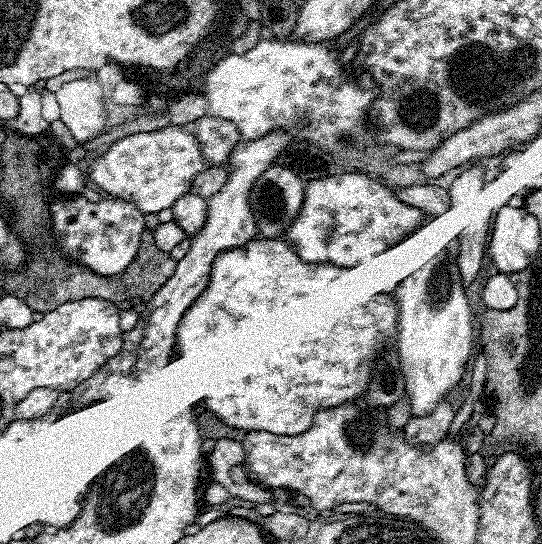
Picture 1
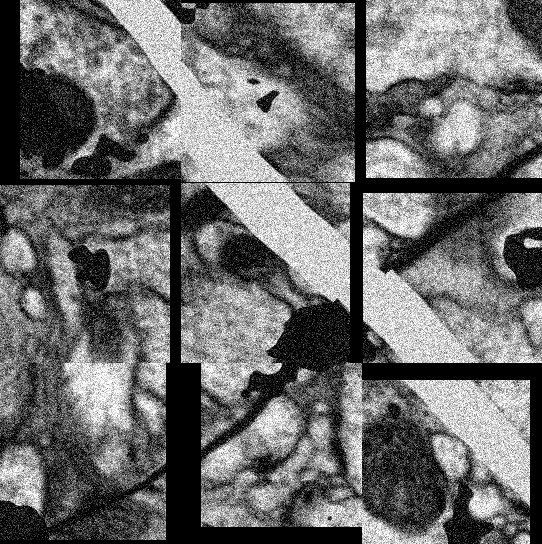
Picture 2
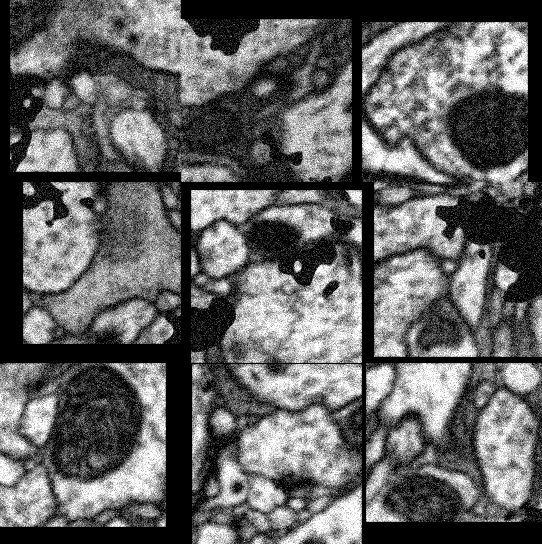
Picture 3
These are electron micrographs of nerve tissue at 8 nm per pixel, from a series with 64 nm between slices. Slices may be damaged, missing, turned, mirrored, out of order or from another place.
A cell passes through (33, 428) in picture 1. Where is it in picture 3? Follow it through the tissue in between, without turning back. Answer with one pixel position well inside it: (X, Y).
(5, 471)

